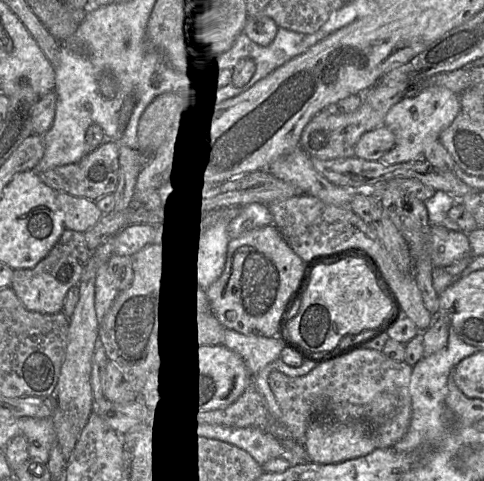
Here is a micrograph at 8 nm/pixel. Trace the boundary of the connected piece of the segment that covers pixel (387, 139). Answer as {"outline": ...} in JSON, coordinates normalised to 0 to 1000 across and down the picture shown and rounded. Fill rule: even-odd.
{"outline":[[[789,260],[752,277],[733,301],[731,326],[754,333],[783,333],[812,308],[816,281]]]}

